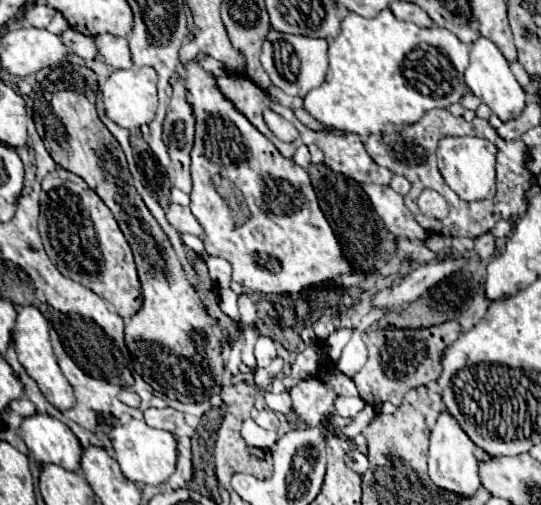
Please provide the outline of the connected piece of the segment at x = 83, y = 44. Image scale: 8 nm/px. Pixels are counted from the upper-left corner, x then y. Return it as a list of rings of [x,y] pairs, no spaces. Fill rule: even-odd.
[[[67,28],[59,38],[61,38],[61,42],[63,42],[71,52],[75,52],[77,56],[81,56],[83,60],[93,60],[93,58],[97,58],[97,48],[95,48],[91,36],[85,36],[85,34],[79,34],[79,32],[73,30],[73,28]]]

